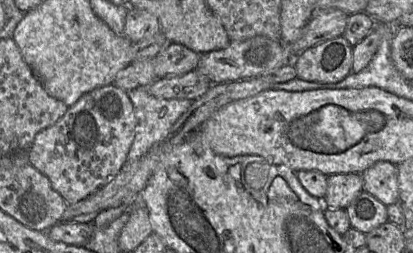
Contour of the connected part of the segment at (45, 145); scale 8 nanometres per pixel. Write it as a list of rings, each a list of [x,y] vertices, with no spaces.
[[[113,83],[82,95],[53,125],[36,134],[28,162],[45,175],[68,205],[86,198],[112,180],[127,159],[136,118],[126,91]]]

